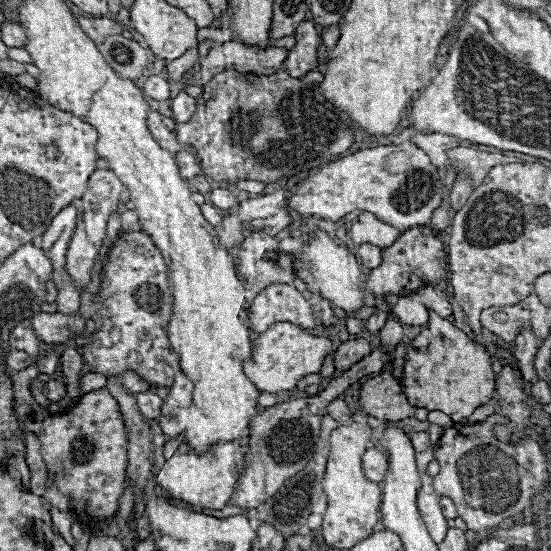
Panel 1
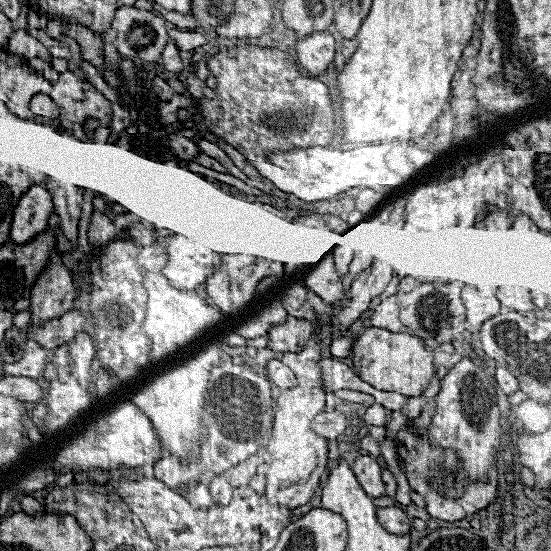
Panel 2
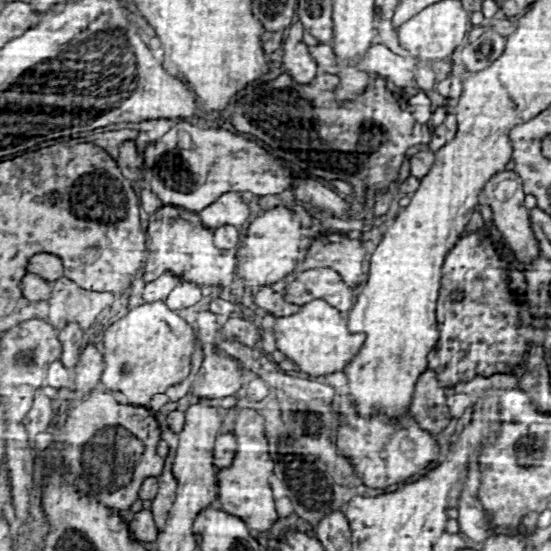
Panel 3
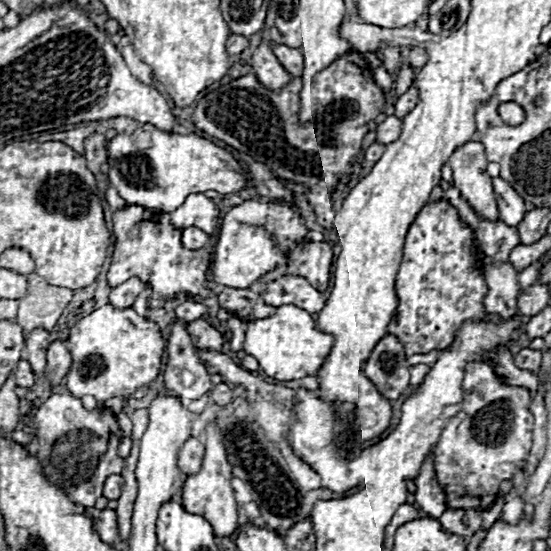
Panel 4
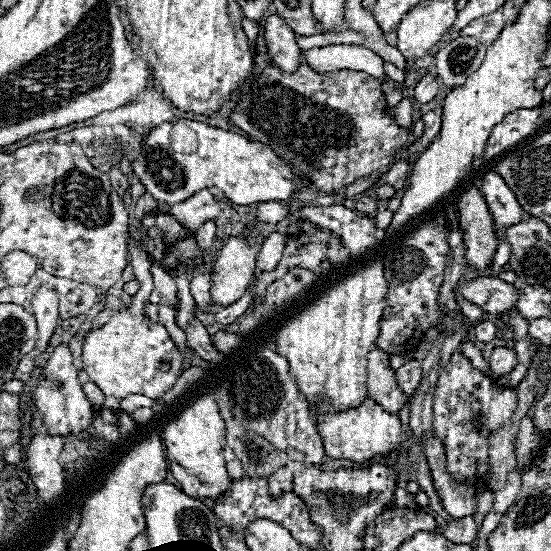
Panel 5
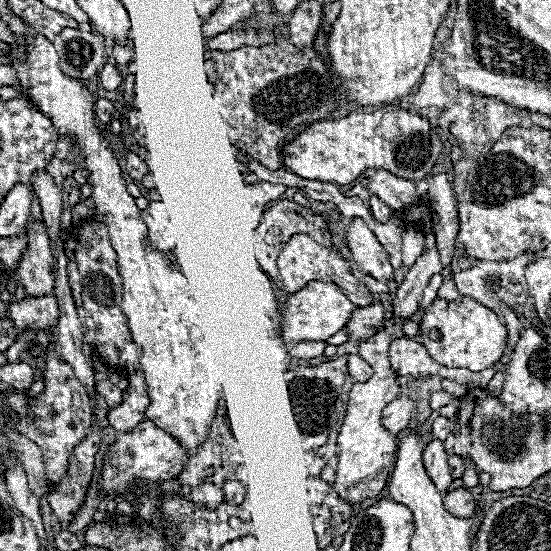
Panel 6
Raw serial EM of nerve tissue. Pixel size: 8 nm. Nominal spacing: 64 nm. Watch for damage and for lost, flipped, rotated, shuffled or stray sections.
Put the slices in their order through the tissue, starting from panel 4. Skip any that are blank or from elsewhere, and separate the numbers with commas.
4, 3, 1, 5, 6, 2

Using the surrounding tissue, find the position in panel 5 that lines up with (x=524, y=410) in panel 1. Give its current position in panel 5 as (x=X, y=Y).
(x=47, y=387)

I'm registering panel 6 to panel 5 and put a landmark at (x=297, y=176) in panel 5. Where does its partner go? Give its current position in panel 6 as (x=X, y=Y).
(x=296, y=152)

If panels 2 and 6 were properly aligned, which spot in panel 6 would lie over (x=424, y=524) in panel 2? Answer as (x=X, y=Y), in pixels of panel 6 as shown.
(x=488, y=499)

